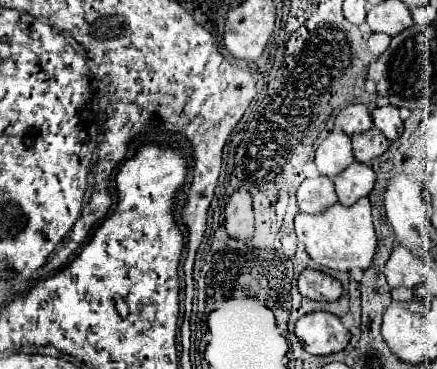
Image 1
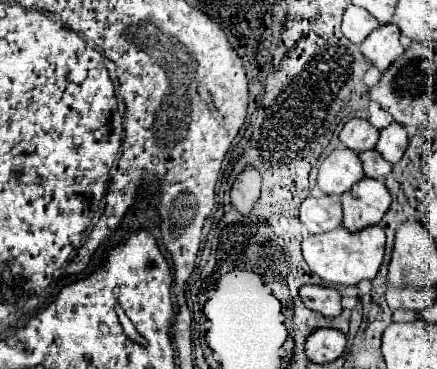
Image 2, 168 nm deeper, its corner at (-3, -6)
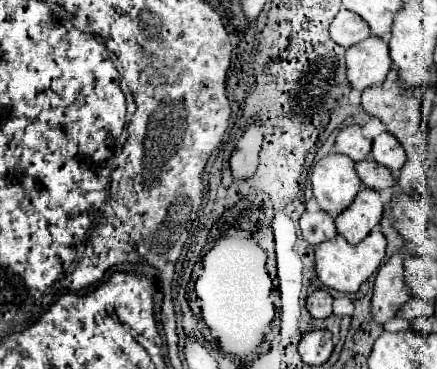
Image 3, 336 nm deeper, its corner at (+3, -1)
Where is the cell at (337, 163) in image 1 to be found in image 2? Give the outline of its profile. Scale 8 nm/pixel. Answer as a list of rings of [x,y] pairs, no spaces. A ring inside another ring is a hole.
[[[338,147],[322,161],[318,169],[318,187],[328,195],[342,195],[342,191],[348,191],[362,177],[364,171],[358,153]]]

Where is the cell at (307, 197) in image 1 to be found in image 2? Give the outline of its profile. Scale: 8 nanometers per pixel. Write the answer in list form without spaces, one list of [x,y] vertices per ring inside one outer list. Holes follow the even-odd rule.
[[[326,193],[308,195],[300,205],[300,219],[308,233],[326,233],[342,223],[340,199]]]

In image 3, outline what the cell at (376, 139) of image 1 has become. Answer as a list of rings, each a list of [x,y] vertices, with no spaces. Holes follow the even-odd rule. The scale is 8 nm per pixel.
[[[372,160],[356,162],[356,172],[358,172],[358,178],[362,180],[362,184],[376,192],[394,188],[394,184],[396,184],[392,172],[384,170],[384,166],[376,166],[376,162],[372,162]]]

